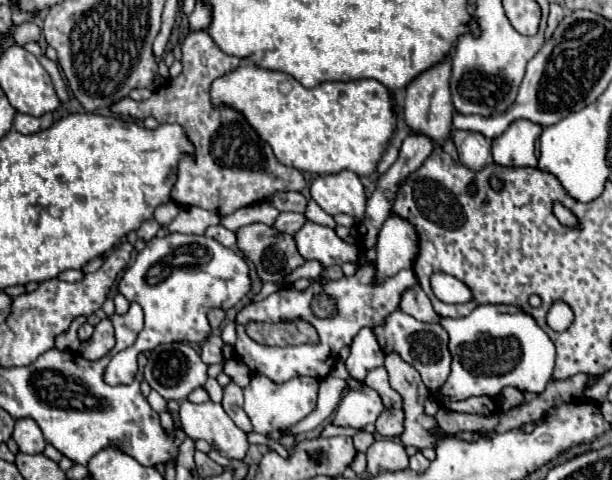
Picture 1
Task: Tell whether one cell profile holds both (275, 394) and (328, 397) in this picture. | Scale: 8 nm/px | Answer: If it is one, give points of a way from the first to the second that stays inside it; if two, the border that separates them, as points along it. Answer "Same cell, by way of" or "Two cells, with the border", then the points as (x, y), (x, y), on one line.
Two cells, with the border (281, 430), (299, 423), (302, 419), (308, 417), (312, 411), (316, 410), (319, 380)

